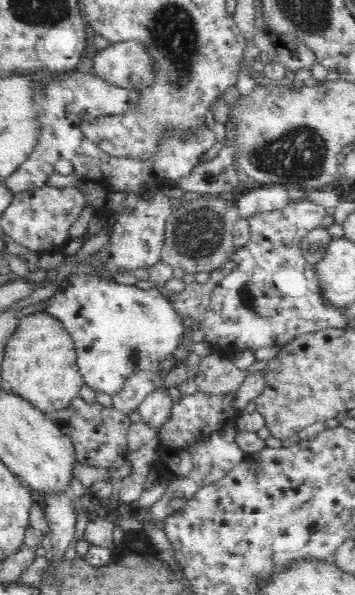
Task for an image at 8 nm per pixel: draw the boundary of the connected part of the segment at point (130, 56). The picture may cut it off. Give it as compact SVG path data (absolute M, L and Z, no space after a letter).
M138 42L111 44L93 59L94 74L110 84L140 90L151 83L151 62Z

